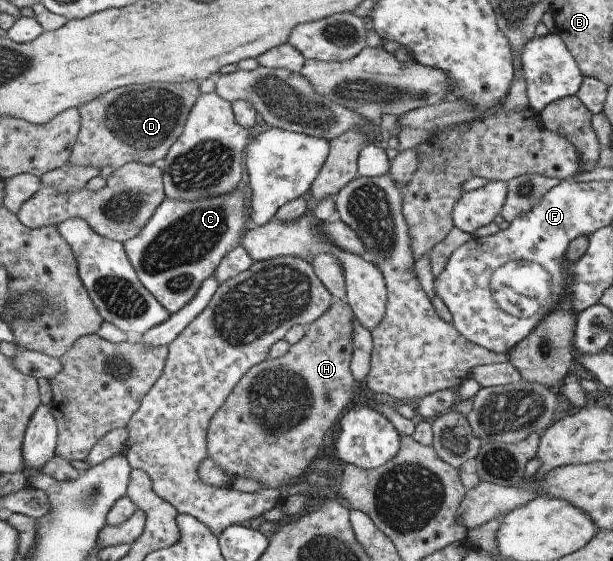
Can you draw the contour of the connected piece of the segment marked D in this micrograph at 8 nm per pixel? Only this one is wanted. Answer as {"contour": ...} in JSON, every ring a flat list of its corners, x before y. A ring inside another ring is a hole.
{"contour":[[195,81,181,84,151,83,119,87,82,104,77,108,80,129,68,162,73,166,95,167,99,170,103,166,109,166,113,171,127,163,159,165,167,149,181,134,184,120,199,95,198,82]]}

